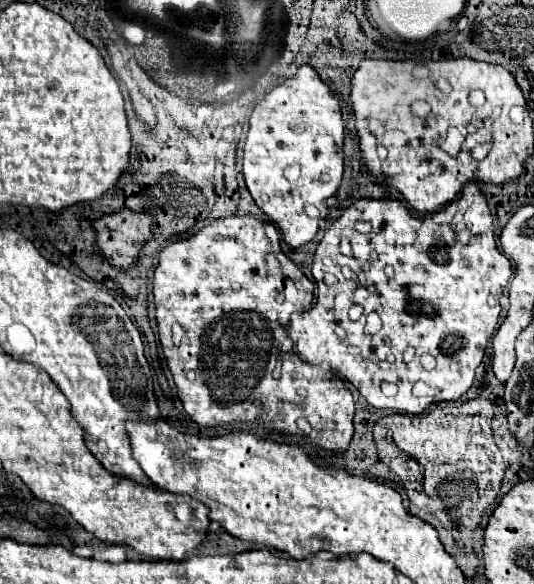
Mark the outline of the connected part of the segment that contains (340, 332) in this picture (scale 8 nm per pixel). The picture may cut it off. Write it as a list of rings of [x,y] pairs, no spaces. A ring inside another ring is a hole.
[[[466,184],[462,194],[456,200],[452,200],[448,206],[438,210],[434,216],[414,216],[396,200],[358,200],[356,204],[348,206],[338,220],[334,220],[334,224],[326,230],[322,242],[318,244],[318,250],[314,254],[314,264],[312,264],[312,278],[318,288],[316,306],[302,314],[292,316],[290,338],[294,342],[296,354],[304,362],[316,364],[316,366],[326,364],[334,376],[338,376],[342,382],[346,382],[354,390],[358,390],[360,396],[364,396],[366,402],[372,404],[374,408],[388,408],[388,410],[396,410],[400,414],[418,416],[430,404],[438,404],[444,400],[458,400],[460,396],[464,396],[470,390],[470,386],[474,382],[474,372],[484,360],[486,344],[494,336],[494,330],[498,326],[498,318],[500,318],[500,310],[502,310],[500,296],[506,290],[506,284],[510,284],[510,276],[512,276],[512,264],[496,248],[492,216],[490,216],[486,198],[484,198],[482,190],[478,188],[478,184]],[[370,316],[380,320],[378,328],[372,328]]]

